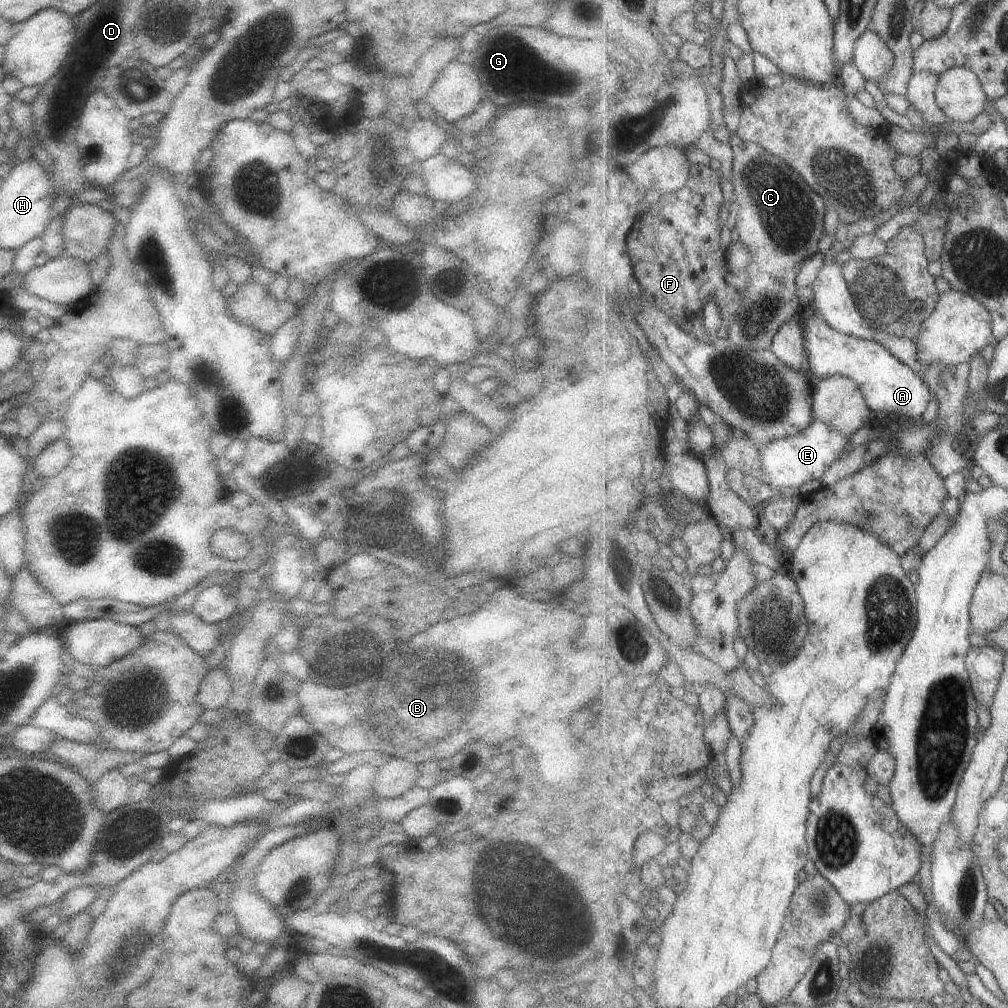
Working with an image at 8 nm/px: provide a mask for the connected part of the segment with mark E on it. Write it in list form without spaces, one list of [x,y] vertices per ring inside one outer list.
[[[815,421],[797,436],[773,440],[771,444],[760,447],[761,472],[765,478],[762,481],[780,492],[781,488],[796,488],[812,480],[820,480],[831,465],[839,460],[839,456],[847,452],[845,450],[849,448],[852,436],[837,434],[837,430],[831,430],[825,422]]]

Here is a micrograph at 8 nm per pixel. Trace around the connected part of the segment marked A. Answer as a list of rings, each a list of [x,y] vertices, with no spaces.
[[[810,309],[802,313],[805,324],[806,370],[820,380],[841,374],[861,386],[869,408],[875,416],[920,419],[933,400],[933,391],[925,384],[912,366],[901,362],[883,344],[850,334],[837,332],[824,318]]]

